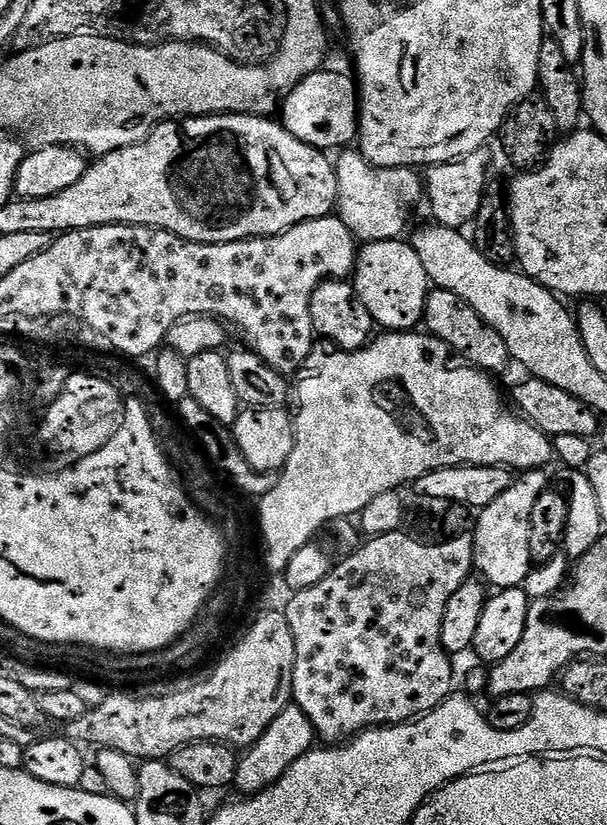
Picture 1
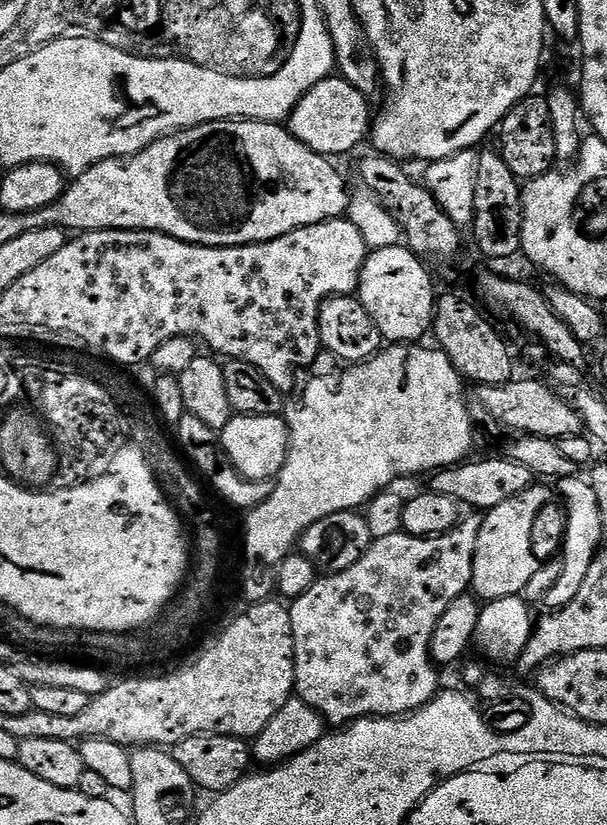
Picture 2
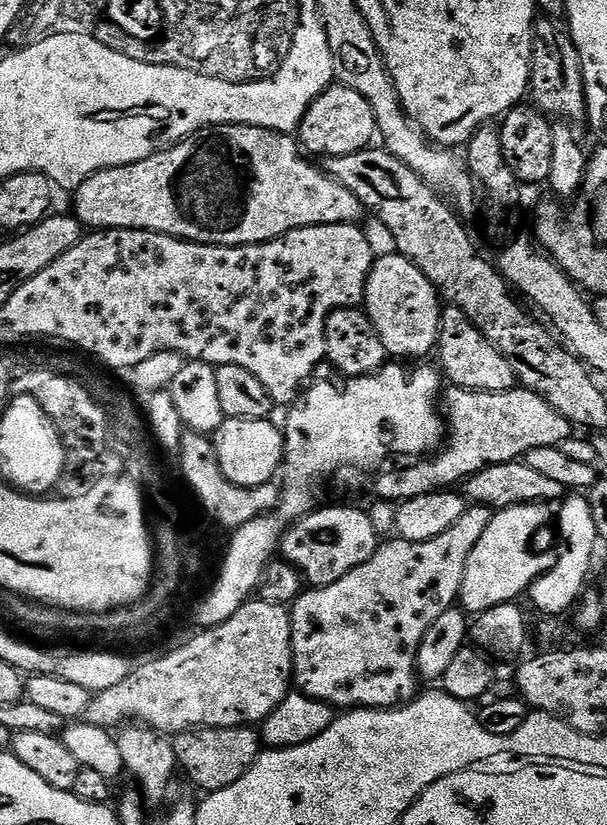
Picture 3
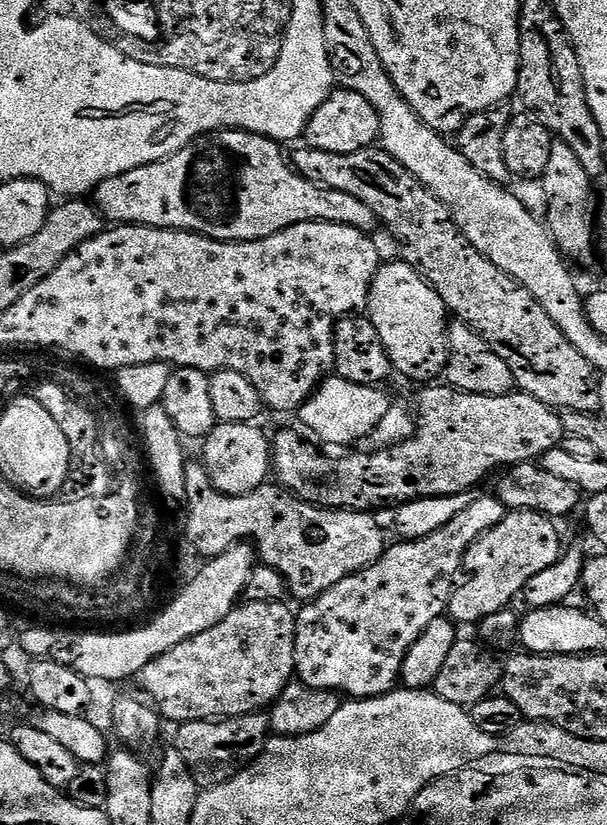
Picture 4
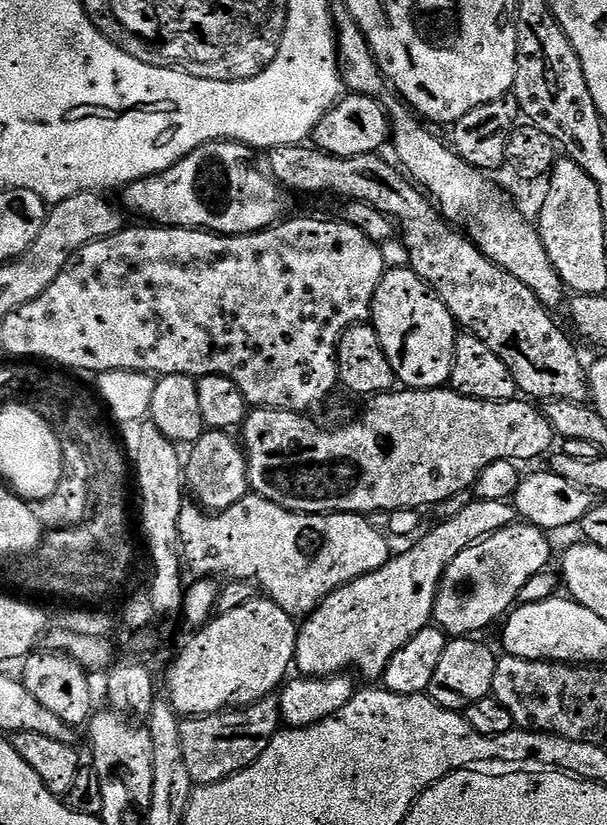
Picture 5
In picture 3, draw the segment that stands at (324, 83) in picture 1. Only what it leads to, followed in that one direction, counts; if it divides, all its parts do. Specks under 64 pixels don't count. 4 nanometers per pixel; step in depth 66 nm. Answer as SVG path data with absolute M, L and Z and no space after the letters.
M329 86L308 107L298 129L298 140L303 151L313 157L320 156L319 158L361 152L373 143L376 135L376 119L374 110L370 110L370 102L366 102L366 98L358 94L358 90L343 86Z

